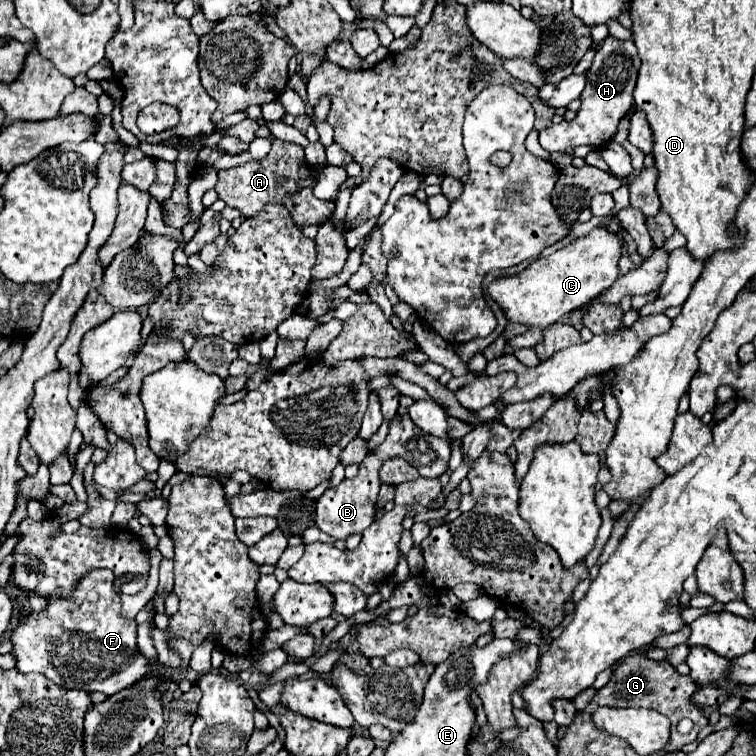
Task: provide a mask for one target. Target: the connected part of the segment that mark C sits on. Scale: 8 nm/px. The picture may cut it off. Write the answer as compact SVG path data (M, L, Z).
M596 227L568 247L562 247L548 257L538 257L522 273L498 277L490 283L488 297L500 305L510 323L522 323L528 329L546 329L612 287L618 279L620 253L622 237L610 229Z

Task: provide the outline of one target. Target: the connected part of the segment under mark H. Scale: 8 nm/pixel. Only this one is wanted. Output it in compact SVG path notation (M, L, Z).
M608 35L598 49L588 75L586 75L586 87L580 95L580 111L572 121L562 121L558 125L550 125L540 131L540 145L546 151L566 151L568 147L578 147L578 145L590 145L594 149L602 149L616 133L616 127L620 119L628 113L632 107L632 91L636 85L640 69L640 59L638 51L632 41L620 41L612 35Z

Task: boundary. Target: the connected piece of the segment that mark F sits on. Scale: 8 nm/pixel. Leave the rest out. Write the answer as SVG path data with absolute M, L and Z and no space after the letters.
M94 569L88 571L80 581L78 587L74 587L70 599L48 599L48 605L40 613L30 613L30 617L22 619L16 629L10 633L10 643L12 643L12 655L16 657L16 669L22 673L38 671L46 675L50 681L54 681L60 687L70 687L70 689L82 689L86 693L106 693L114 695L126 687L132 687L134 683L146 679L148 675L156 675L160 679L158 685L158 695L162 695L174 675L174 669L168 665L162 665L158 661L152 661L144 657L138 647L136 647L136 621L126 619L120 615L120 595L112 589L114 575L108 569Z

